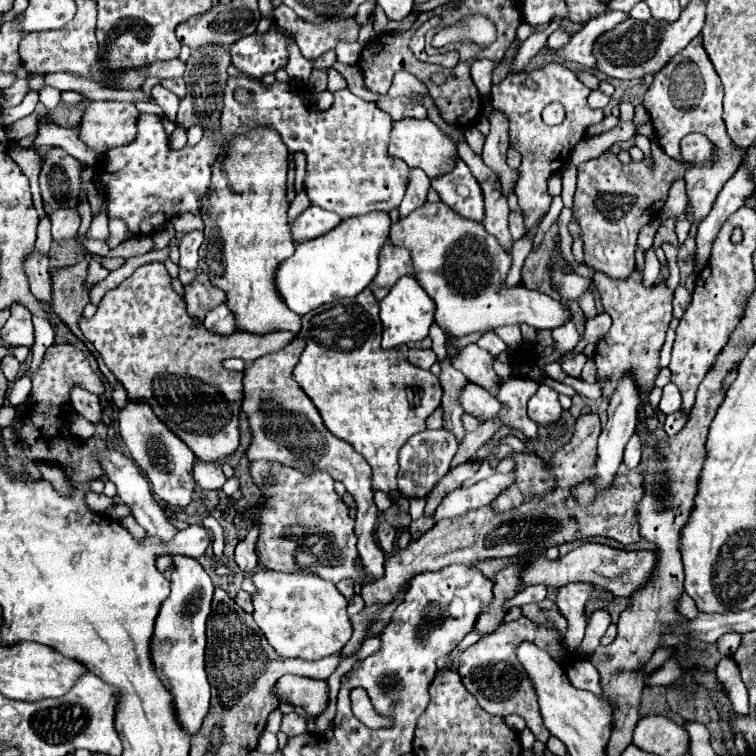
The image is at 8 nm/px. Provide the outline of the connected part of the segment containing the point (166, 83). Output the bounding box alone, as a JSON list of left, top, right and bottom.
[162,78,186,98]

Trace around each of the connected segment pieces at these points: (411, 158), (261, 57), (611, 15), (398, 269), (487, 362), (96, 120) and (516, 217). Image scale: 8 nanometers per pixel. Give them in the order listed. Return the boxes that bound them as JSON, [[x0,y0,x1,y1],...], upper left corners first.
[[390,118,456,178],[230,30,290,78],[558,10,630,70],[370,242,414,300],[450,344,498,394],[78,102,138,154],[510,212,526,240]]

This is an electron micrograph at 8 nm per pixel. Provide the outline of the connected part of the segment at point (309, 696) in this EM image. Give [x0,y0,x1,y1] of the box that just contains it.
[274,674,328,716]

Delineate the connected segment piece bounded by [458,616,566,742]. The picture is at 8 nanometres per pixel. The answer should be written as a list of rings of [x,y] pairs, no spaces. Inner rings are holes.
[[[522,616],[520,620],[514,620],[514,622],[508,622],[508,624],[500,624],[500,628],[496,632],[484,636],[474,646],[466,648],[462,652],[462,656],[460,656],[458,672],[462,676],[462,684],[466,686],[466,690],[476,696],[478,704],[488,714],[510,716],[510,714],[516,712],[516,714],[520,714],[526,720],[526,724],[534,732],[534,736],[538,740],[546,742],[548,736],[550,736],[550,732],[546,730],[546,726],[542,722],[532,682],[528,680],[526,672],[520,668],[518,660],[516,660],[516,654],[514,654],[516,644],[520,644],[524,640],[530,640],[530,642],[534,642],[540,648],[548,648],[548,652],[552,654],[552,658],[558,660],[558,662],[566,660],[564,646],[560,642],[560,638],[556,636],[556,632],[548,630],[548,628],[540,628],[540,626],[532,624],[528,618]]]

